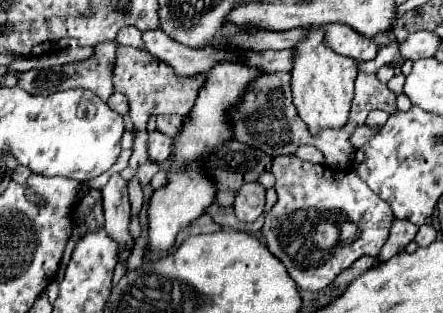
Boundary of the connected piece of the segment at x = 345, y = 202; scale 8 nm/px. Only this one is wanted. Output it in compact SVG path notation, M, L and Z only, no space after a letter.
M277 156L273 160L271 172L275 176L273 188L277 192L277 202L265 214L261 232L267 248L285 264L289 276L297 282L301 290L319 292L327 284L331 284L341 270L349 268L359 256L379 254L381 246L389 236L389 228L395 216L389 204L381 200L351 168L337 170L337 168L327 168L323 164L299 160L297 156Z

